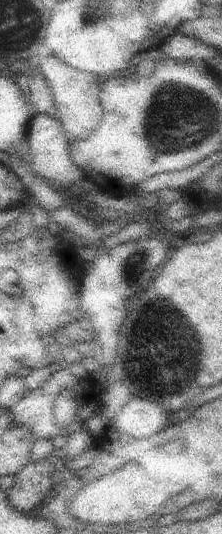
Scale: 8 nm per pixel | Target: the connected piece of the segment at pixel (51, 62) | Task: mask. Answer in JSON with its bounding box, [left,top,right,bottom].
[42,53,103,143]

